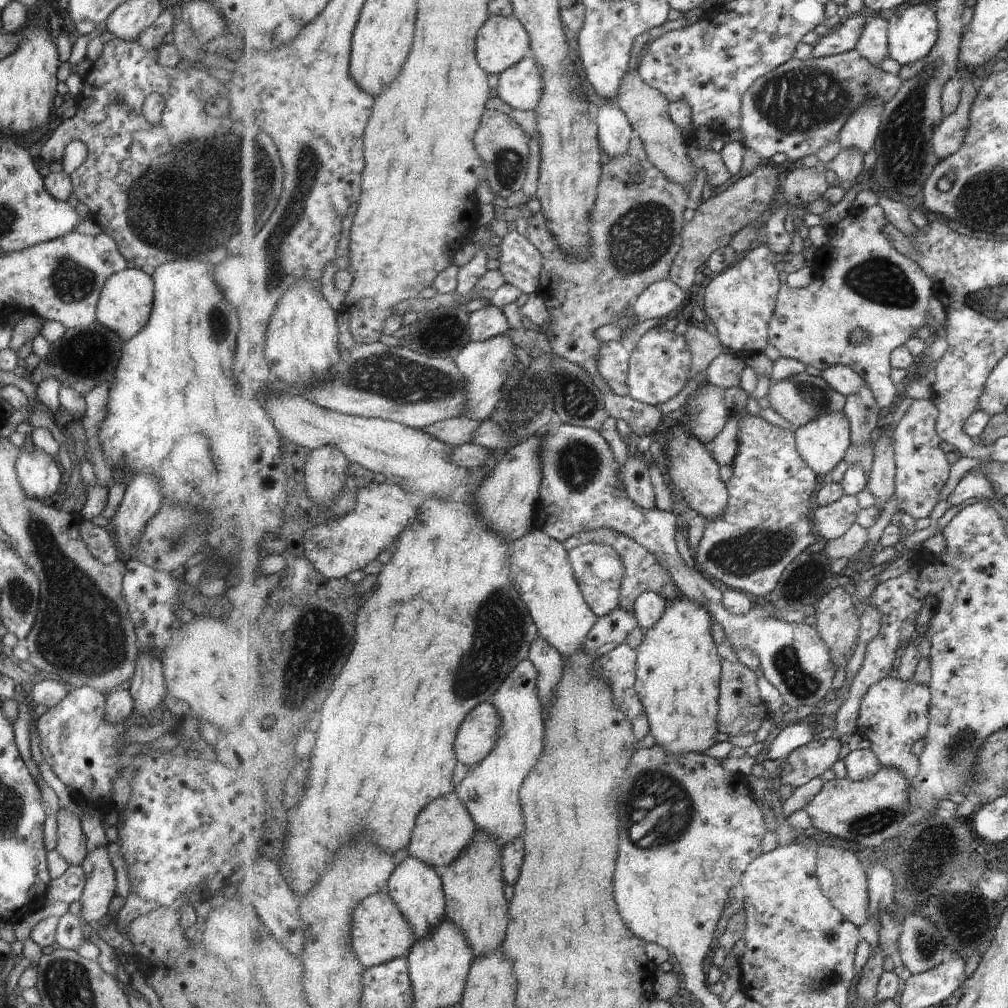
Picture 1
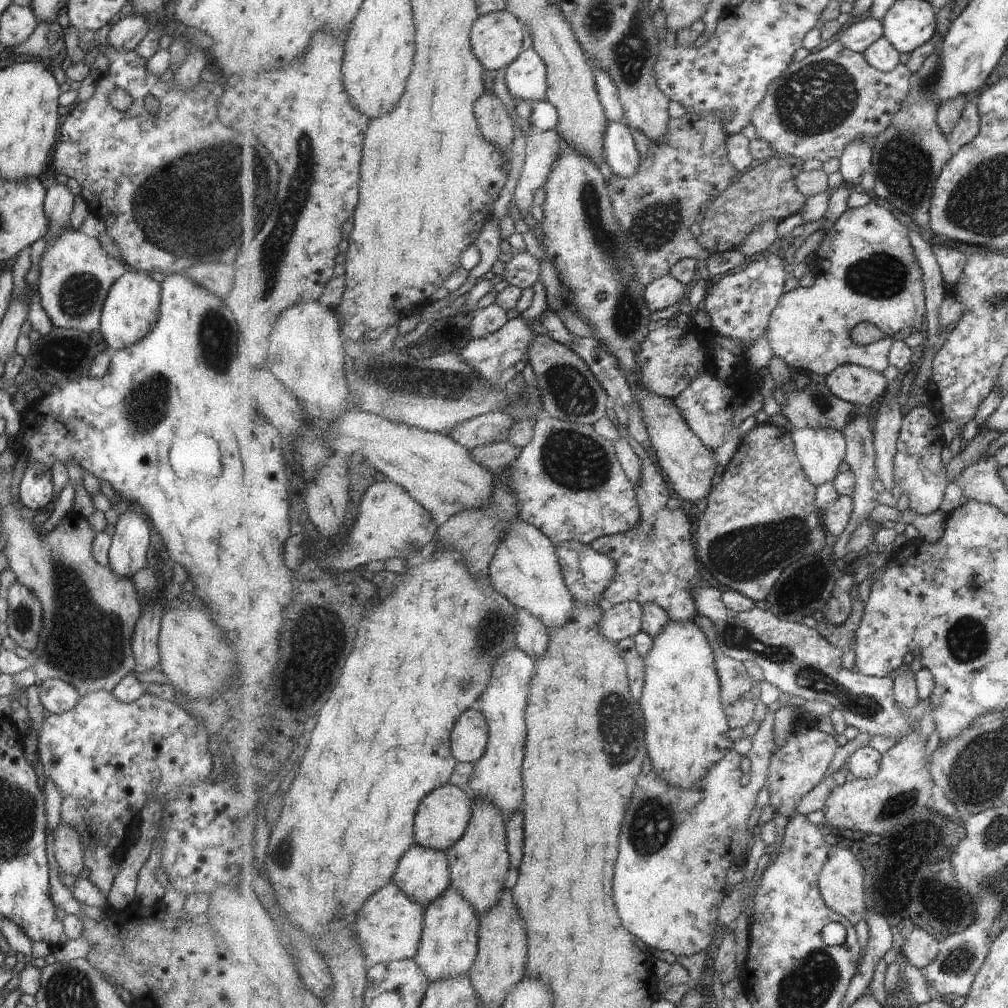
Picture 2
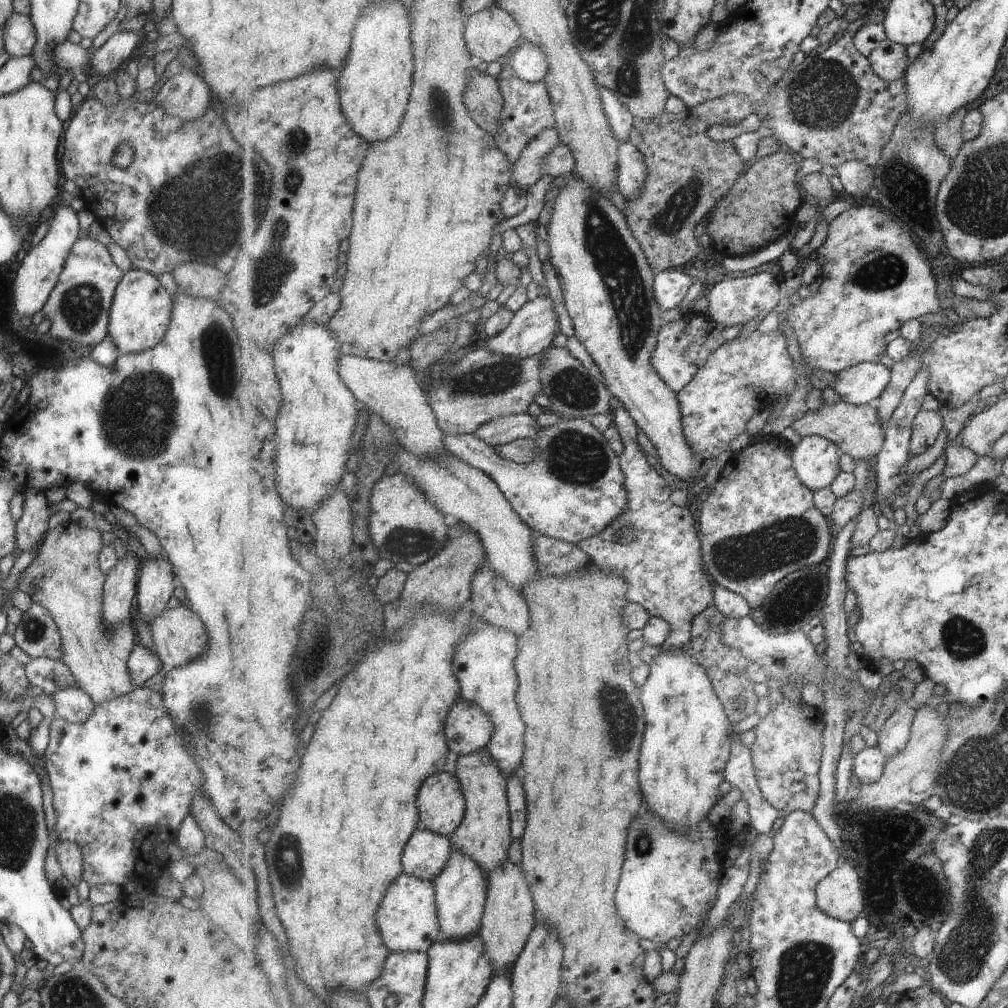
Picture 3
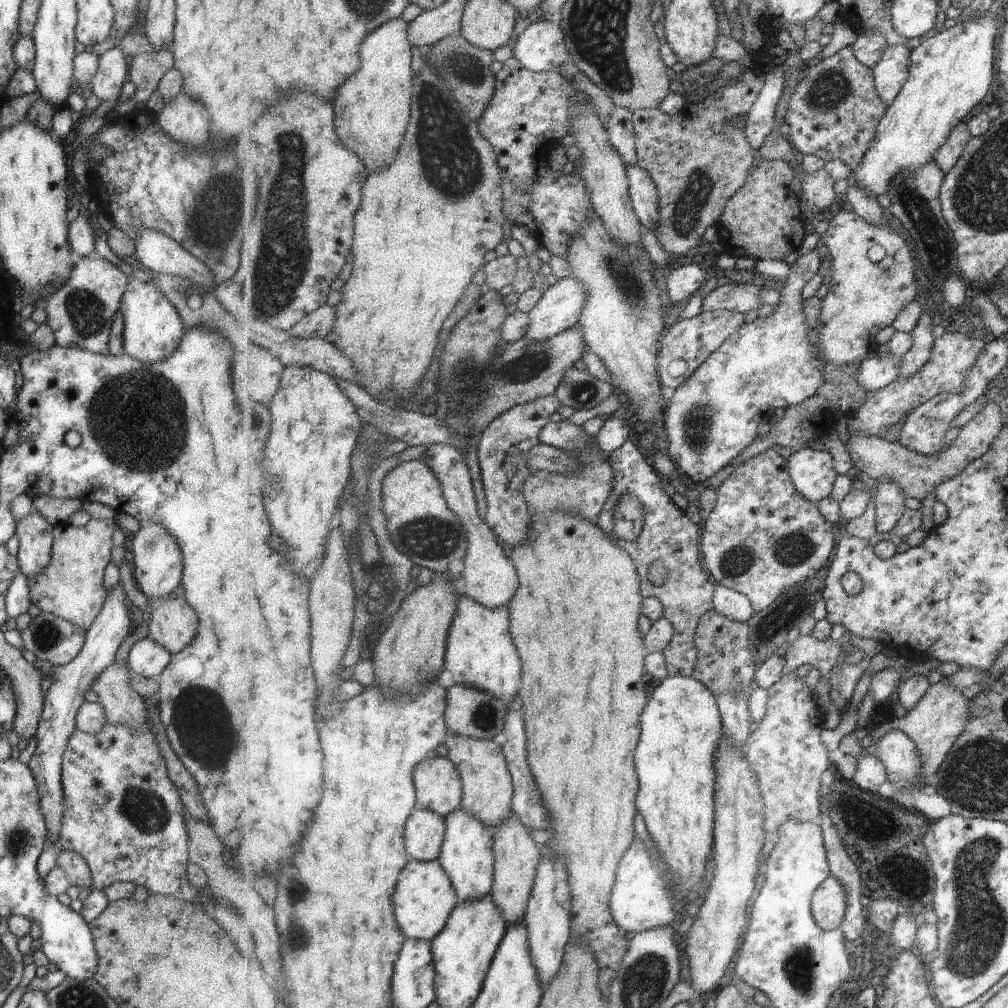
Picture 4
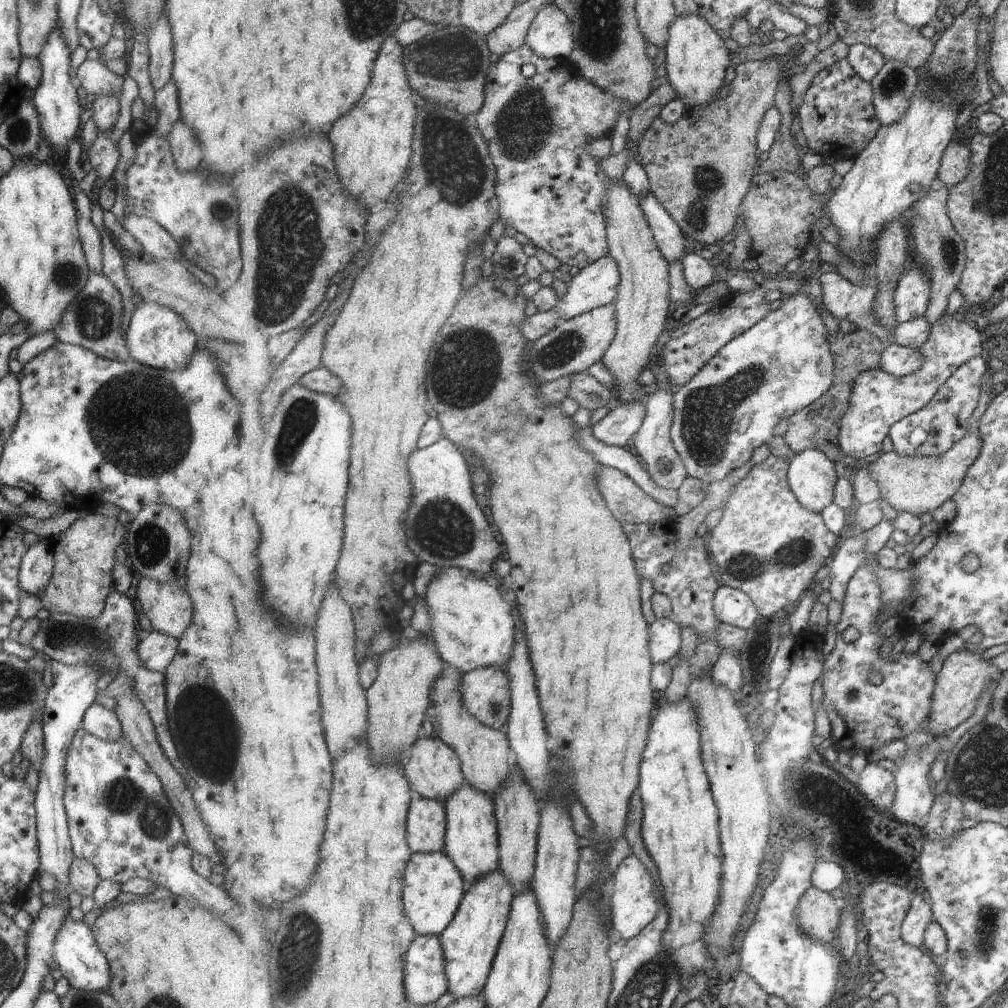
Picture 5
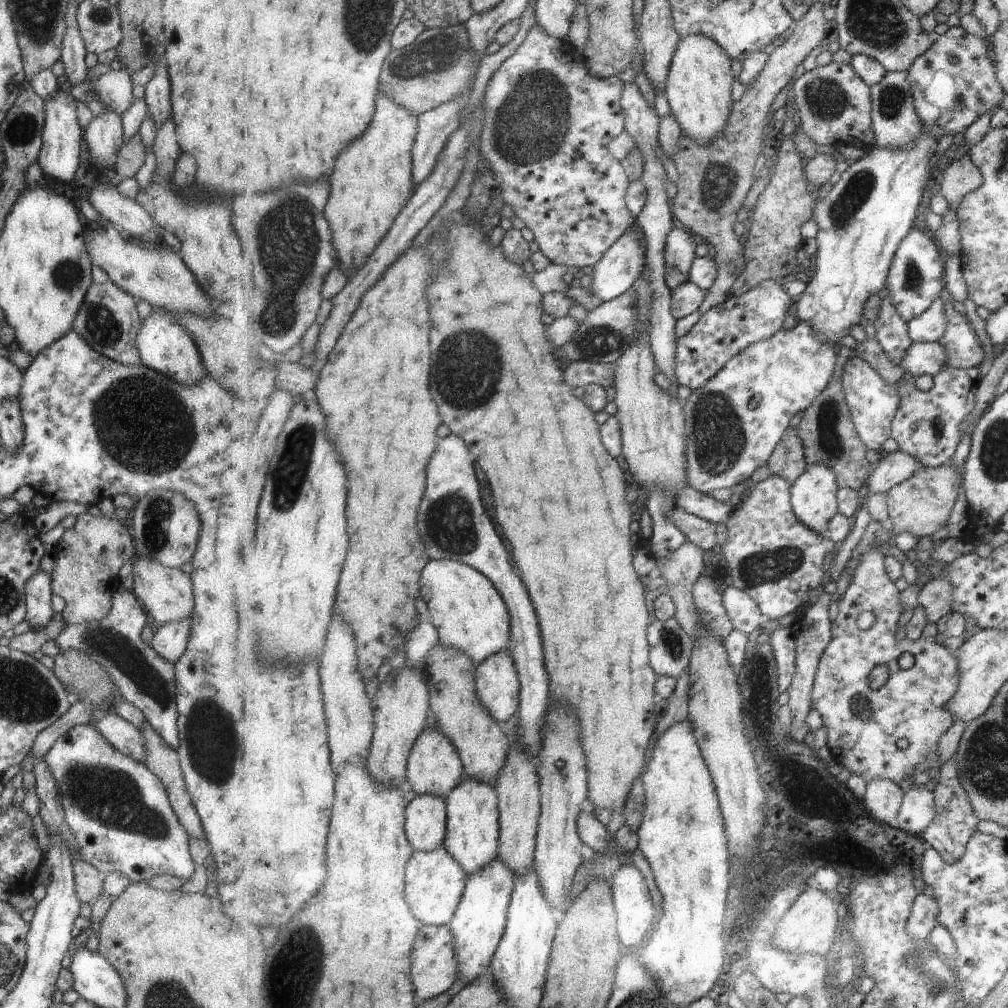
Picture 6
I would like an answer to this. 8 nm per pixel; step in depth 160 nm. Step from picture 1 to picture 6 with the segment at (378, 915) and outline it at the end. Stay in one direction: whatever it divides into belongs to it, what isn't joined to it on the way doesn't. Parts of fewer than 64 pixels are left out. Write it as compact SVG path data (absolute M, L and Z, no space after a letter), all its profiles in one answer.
M445 844L432 851L414 849L406 870L406 900L409 910L423 926L449 926L464 895L467 871L465 865L449 852Z

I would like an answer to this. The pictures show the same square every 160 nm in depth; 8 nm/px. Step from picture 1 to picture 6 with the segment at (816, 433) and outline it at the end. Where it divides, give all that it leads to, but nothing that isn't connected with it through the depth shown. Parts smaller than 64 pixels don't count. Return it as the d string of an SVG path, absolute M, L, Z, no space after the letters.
M816 464L792 484L792 507L801 522L829 538L829 523L838 513L837 475L827 465Z

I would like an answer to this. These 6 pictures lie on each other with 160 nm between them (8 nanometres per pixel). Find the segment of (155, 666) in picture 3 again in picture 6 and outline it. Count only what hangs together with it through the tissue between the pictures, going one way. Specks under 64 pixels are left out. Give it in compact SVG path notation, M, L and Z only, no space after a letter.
M190 618L165 623L157 628L149 646L155 654L174 663L185 650L190 629Z

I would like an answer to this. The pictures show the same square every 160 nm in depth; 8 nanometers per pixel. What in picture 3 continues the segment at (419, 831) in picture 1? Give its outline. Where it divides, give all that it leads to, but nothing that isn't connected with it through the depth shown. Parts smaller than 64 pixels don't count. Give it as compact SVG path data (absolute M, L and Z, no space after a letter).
M443 771L425 780L416 803L421 825L451 837L463 822L467 801L460 780Z

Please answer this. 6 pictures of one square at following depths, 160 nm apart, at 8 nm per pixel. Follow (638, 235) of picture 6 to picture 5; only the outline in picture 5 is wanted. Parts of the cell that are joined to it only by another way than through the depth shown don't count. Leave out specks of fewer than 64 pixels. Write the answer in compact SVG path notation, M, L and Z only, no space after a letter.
M611 256L580 270L567 284L567 292L555 309L565 321L615 302L621 282L618 262Z

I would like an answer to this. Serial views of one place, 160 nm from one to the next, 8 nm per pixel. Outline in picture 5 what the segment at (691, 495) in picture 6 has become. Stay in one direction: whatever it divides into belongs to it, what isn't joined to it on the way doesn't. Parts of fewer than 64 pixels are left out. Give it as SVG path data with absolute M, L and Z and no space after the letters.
M591 427L578 429L582 434L582 443L607 467L622 470L628 474L639 488L658 501L675 507L680 499L680 490L667 490L657 486L651 478L650 472L637 455L621 447L610 447L598 441L591 432Z

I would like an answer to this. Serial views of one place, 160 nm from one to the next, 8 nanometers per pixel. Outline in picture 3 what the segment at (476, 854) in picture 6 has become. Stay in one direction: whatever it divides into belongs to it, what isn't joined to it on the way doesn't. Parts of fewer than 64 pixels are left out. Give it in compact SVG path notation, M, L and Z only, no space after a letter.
M452 847L452 854L449 855L447 866L445 866L441 876L434 880L437 891L437 906L440 920L440 927L443 939L468 939L471 935L479 935L480 928L484 920L485 907L488 897L488 872L461 847Z

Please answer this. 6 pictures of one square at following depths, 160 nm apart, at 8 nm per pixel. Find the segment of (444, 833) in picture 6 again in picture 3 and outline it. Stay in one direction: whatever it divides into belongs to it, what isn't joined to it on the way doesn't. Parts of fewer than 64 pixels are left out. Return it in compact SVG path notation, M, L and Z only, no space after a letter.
M418 826L404 850L404 872L434 882L447 866L452 847L449 836Z

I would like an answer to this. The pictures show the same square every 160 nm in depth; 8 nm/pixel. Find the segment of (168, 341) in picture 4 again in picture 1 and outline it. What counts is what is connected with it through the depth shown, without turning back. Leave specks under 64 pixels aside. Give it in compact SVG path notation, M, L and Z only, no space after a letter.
M131 266L108 276L96 302L96 321L110 328L122 341L129 340L145 323L151 312L153 300L152 278L141 269Z

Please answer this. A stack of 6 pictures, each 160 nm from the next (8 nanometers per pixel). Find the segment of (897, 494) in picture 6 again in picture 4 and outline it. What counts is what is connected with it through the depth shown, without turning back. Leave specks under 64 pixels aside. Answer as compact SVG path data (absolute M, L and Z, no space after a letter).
M999 402L989 403L969 422L961 427L958 437L952 445L939 455L924 455L907 448L898 442L887 442L877 435L869 433L855 433L849 436L848 452L851 462L859 469L862 477L870 477L877 481L894 481L900 486L907 497L925 500L931 494L936 496L937 487L956 477L965 470L971 462L985 456L992 448L992 444L1000 438L1000 434L1007 426L1005 416L1001 412Z

